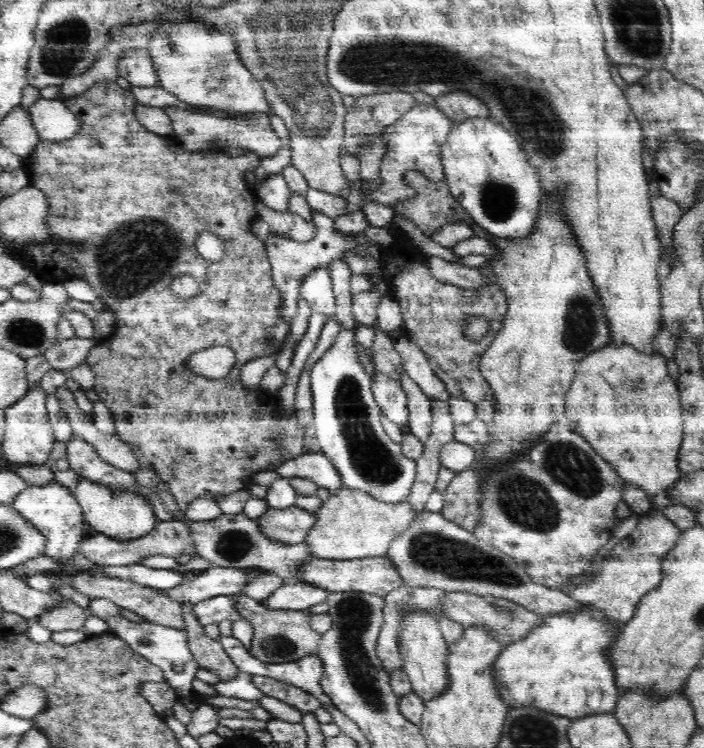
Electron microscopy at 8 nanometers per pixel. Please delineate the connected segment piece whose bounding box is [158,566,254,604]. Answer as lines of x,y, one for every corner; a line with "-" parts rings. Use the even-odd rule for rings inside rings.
210,567
194,576
194,580
182,582
170,590
158,590
166,593
177,603
202,602
215,596
242,593
244,584
254,576
251,568

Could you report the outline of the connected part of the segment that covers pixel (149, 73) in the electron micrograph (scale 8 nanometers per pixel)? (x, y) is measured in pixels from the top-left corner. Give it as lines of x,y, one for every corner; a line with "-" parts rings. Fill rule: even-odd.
142,48
126,50
124,56
116,62
118,74
128,80
131,86
154,86
158,84
158,75
149,52

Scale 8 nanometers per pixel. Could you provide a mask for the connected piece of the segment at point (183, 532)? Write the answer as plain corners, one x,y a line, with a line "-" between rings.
184,519
159,521
158,525
154,526
154,530
146,536
129,541
111,542
104,533
98,533
92,537
86,536
81,542
78,552
82,553
86,559
102,566
128,566
142,560
142,558
158,556
158,554
174,557
187,554
191,558
197,554
190,534
190,527

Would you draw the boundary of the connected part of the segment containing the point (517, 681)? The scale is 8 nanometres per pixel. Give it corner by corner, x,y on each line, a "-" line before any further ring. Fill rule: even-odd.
584,605
577,613
545,616
526,638
505,646
496,659
493,674
503,702
509,708
535,708
570,720
613,712
621,695
608,650
619,638
614,632
614,622
618,624
594,605

